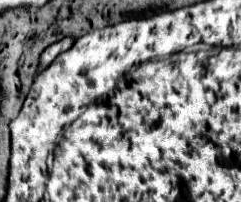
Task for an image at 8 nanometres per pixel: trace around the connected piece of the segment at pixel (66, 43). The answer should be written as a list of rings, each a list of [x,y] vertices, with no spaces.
[[[62,39],[62,41],[58,41],[58,43],[52,43],[44,53],[42,53],[42,65],[40,65],[40,71],[44,69],[44,67],[48,67],[60,53],[64,53],[70,45],[74,43],[74,39]]]

